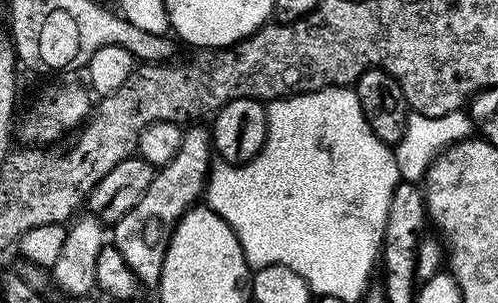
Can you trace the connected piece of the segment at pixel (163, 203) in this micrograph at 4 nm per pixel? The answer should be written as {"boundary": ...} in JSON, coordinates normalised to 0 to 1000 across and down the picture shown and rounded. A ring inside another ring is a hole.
{"boundary":[[[384,409],[367,429],[367,462],[355,515],[311,564],[311,587],[291,620],[291,647],[229,736],[227,809],[249,845],[251,868],[291,947],[317,947],[323,884],[331,884],[331,832],[339,818],[343,772],[369,703],[386,683],[414,624],[416,581],[428,541],[424,432],[414,413]],[[410,416],[410,419],[408,419]],[[400,650],[400,657],[396,657]]]}

